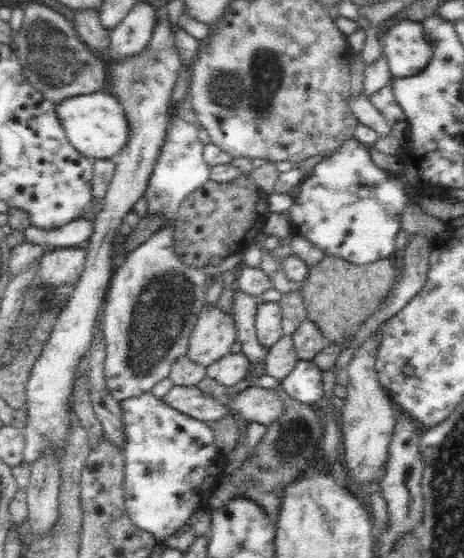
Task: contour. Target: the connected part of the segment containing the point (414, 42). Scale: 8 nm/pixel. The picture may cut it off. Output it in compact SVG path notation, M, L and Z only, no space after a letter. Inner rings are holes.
M401 20L390 27L381 41L383 53L386 55L390 72L396 78L411 77L418 74L429 64L433 50L423 32L423 24L409 20Z

